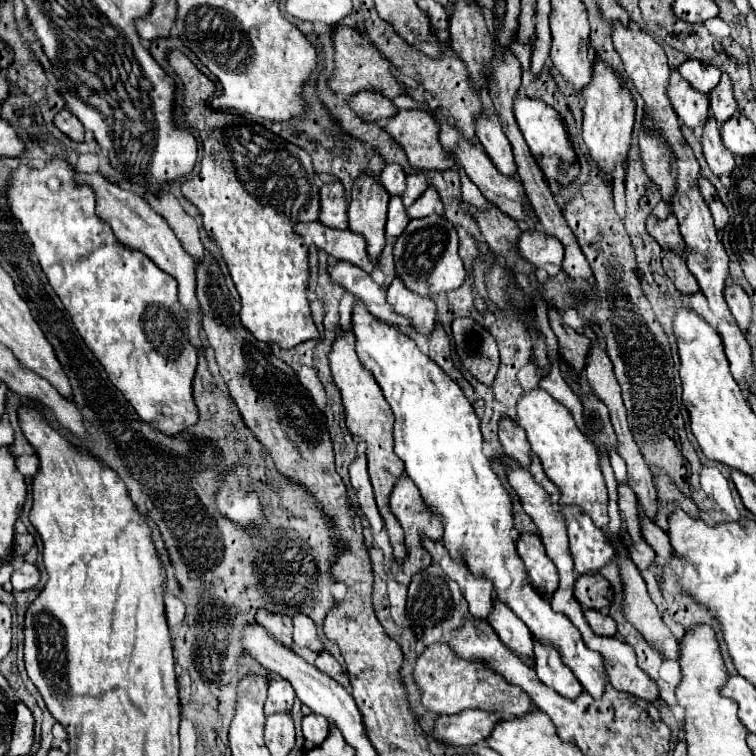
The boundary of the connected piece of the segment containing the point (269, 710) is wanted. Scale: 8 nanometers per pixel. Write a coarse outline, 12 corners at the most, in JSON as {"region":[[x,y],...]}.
{"region":[[275,676],[269,684],[265,716],[291,712],[293,686]]}

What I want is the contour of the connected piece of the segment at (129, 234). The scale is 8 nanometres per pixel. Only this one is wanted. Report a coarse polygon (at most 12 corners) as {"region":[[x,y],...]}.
{"region":[[99,172],[91,184],[101,222],[179,284],[189,340],[201,348],[195,260],[135,192]]}

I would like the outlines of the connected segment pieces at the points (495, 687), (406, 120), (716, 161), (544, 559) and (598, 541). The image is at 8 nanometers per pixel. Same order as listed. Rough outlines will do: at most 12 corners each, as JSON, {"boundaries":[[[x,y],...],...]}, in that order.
{"boundaries":[[[427,646],[413,676],[437,714],[521,716],[531,696],[487,664]],[[401,110],[385,130],[411,166],[449,170],[439,122],[425,110]],[[713,116],[707,118],[701,144],[705,160],[715,176],[735,168],[733,154],[721,140]],[[523,532],[517,552],[535,588],[553,594],[557,568],[537,534]],[[555,504],[567,522],[579,574],[599,572],[615,556],[603,530],[575,506]]]}

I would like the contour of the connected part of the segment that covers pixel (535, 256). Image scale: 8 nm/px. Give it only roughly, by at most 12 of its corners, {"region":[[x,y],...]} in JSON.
{"region":[[525,230],[519,254],[545,270],[561,272],[563,246],[541,230]]}

